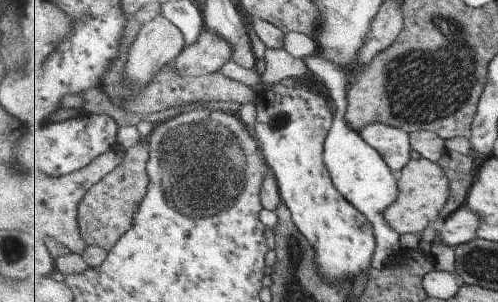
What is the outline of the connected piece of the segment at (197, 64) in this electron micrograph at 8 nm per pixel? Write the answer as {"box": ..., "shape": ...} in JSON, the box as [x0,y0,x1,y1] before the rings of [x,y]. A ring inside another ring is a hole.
{"box":[174,26,234,76],"shape":[[[203,26],[197,42],[187,46],[176,58],[174,70],[180,76],[206,76],[222,70],[234,55],[232,46],[222,36]]]}

